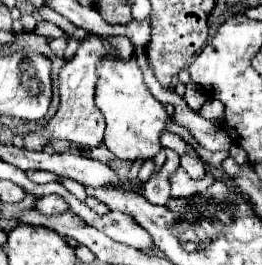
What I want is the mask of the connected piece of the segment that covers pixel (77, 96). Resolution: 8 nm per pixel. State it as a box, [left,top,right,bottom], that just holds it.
[24,36,134,150]

